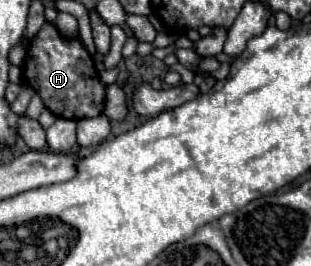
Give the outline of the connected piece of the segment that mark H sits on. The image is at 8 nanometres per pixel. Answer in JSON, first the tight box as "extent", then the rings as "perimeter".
{"extent":[23,22,107,120],"perimeter":[[[45,22],[37,34],[37,64],[33,50],[29,50],[25,58],[23,82],[35,90],[35,94],[43,100],[45,108],[57,118],[81,120],[103,114],[107,86],[99,80],[91,54],[85,50],[79,36],[65,38],[51,22]]]}

